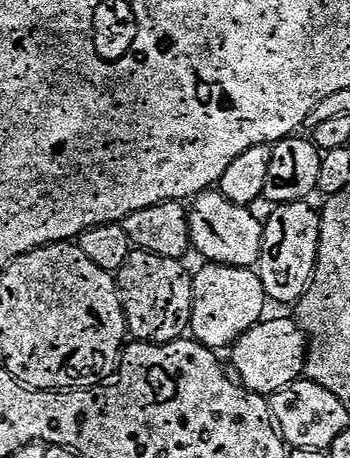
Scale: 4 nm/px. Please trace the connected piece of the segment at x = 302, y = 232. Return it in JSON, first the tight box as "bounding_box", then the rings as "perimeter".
{"bounding_box":[256,201,321,307],"perimeter":[[[308,201],[283,202],[272,207],[269,219],[264,219],[261,258],[256,271],[270,303],[292,307],[300,302],[313,279],[317,267],[317,253],[321,243],[321,215],[309,207]]]}

